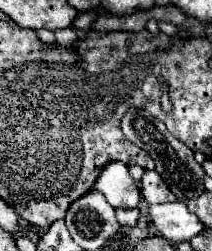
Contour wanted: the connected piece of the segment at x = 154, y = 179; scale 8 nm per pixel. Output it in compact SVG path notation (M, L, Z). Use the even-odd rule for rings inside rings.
M145 170L141 178L141 194L143 198L153 204L153 202L173 202L175 196L167 188L167 184L161 180L161 176L155 170Z

